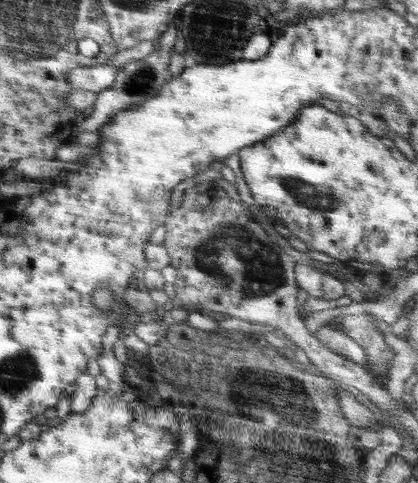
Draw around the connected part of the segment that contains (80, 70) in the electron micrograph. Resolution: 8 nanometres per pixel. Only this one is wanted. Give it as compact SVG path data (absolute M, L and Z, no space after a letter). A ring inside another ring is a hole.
M106 63L78 67L66 75L66 82L70 84L70 88L74 91L88 90L88 92L99 93L114 83L116 73L120 73L118 69L120 69L120 66L118 67Z

